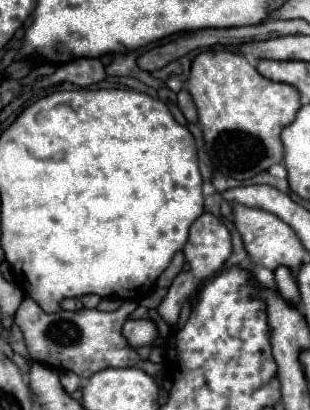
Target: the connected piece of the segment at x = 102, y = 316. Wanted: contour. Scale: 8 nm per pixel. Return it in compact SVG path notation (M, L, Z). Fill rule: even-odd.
M24 297L16 311L16 323L24 333L28 353L34 361L46 363L58 371L72 371L80 379L88 379L96 371L108 367L138 365L140 361L138 351L128 347L128 341L122 335L122 325L134 309L136 303L124 303L118 311L112 313L104 313L98 309L80 309L80 311L60 311L48 315L36 305L36 301Z

